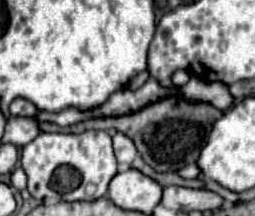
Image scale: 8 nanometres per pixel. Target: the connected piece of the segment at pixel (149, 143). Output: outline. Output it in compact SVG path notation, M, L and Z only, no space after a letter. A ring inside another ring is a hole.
M169 95L161 101L145 105L141 111L121 115L121 117L105 117L105 119L93 119L85 121L83 129L117 129L125 133L137 147L137 151L145 157L145 161L155 171L177 171L179 167L187 163L195 163L201 147L205 145L205 139L211 131L211 125L215 119L219 119L223 111L215 109L211 103L191 103L183 97ZM177 103L179 103L179 117L177 117Z

